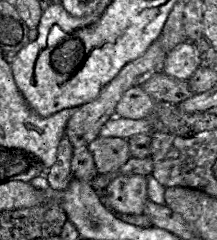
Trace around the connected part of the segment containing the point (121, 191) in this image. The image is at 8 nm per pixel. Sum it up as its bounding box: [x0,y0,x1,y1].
[101,175,148,215]

